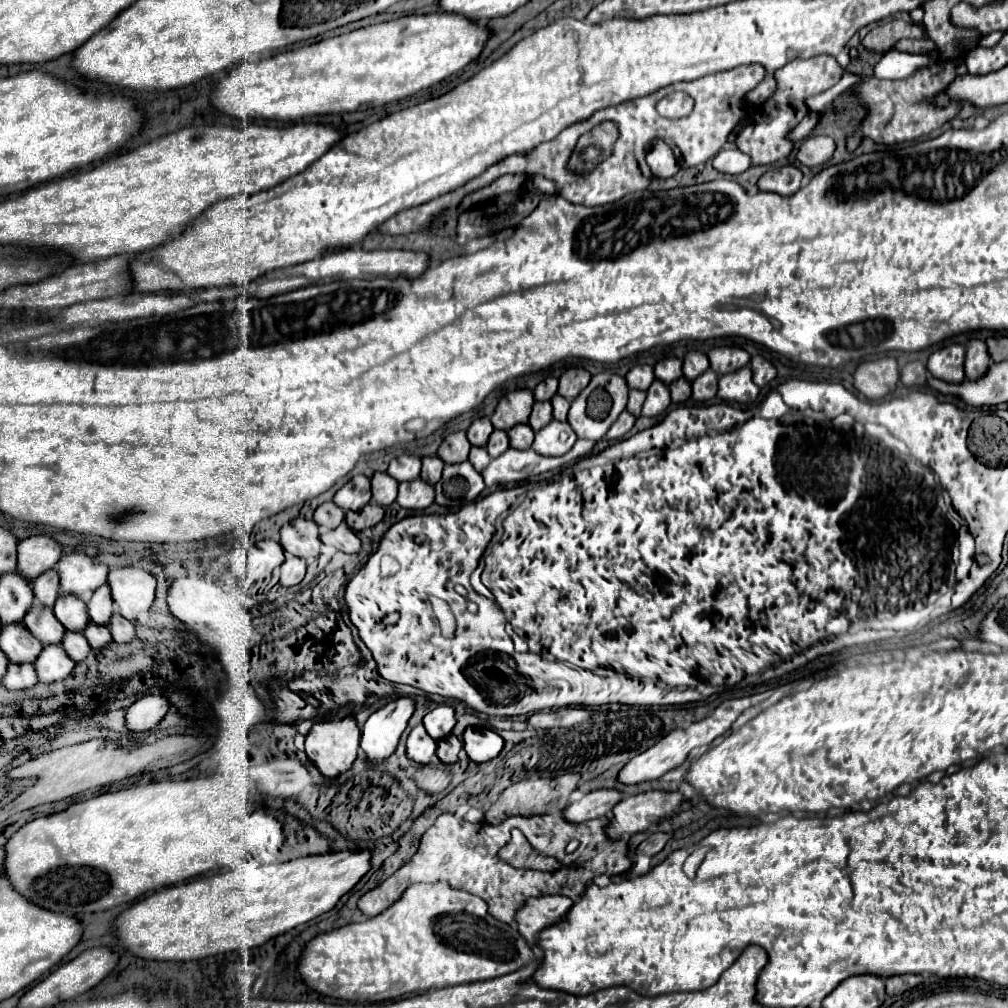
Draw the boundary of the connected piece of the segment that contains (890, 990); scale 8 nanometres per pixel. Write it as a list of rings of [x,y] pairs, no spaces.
[[[907,974],[907,976],[891,976],[885,980],[885,990],[889,996],[893,994],[903,994],[905,990],[917,986],[921,982],[921,976],[913,976],[913,974]]]

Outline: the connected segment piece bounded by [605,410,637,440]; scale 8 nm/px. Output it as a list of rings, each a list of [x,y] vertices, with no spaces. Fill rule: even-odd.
[[[623,410],[623,414],[619,414],[617,422],[609,428],[609,432],[607,432],[605,438],[607,438],[607,440],[617,440],[617,438],[621,438],[623,434],[627,434],[627,432],[633,428],[635,420],[637,420],[637,416],[633,416],[629,410]]]

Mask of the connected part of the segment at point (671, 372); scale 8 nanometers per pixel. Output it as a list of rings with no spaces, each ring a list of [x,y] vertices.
[[[667,356],[655,364],[655,378],[659,378],[663,384],[671,384],[681,376],[681,358]]]

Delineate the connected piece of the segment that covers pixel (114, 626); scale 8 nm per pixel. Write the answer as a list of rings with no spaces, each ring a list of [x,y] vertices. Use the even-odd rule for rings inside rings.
[[[115,612],[111,616],[109,630],[111,630],[115,642],[129,642],[135,638],[135,624],[131,624],[131,620],[123,620],[123,616],[119,616],[119,612]]]

